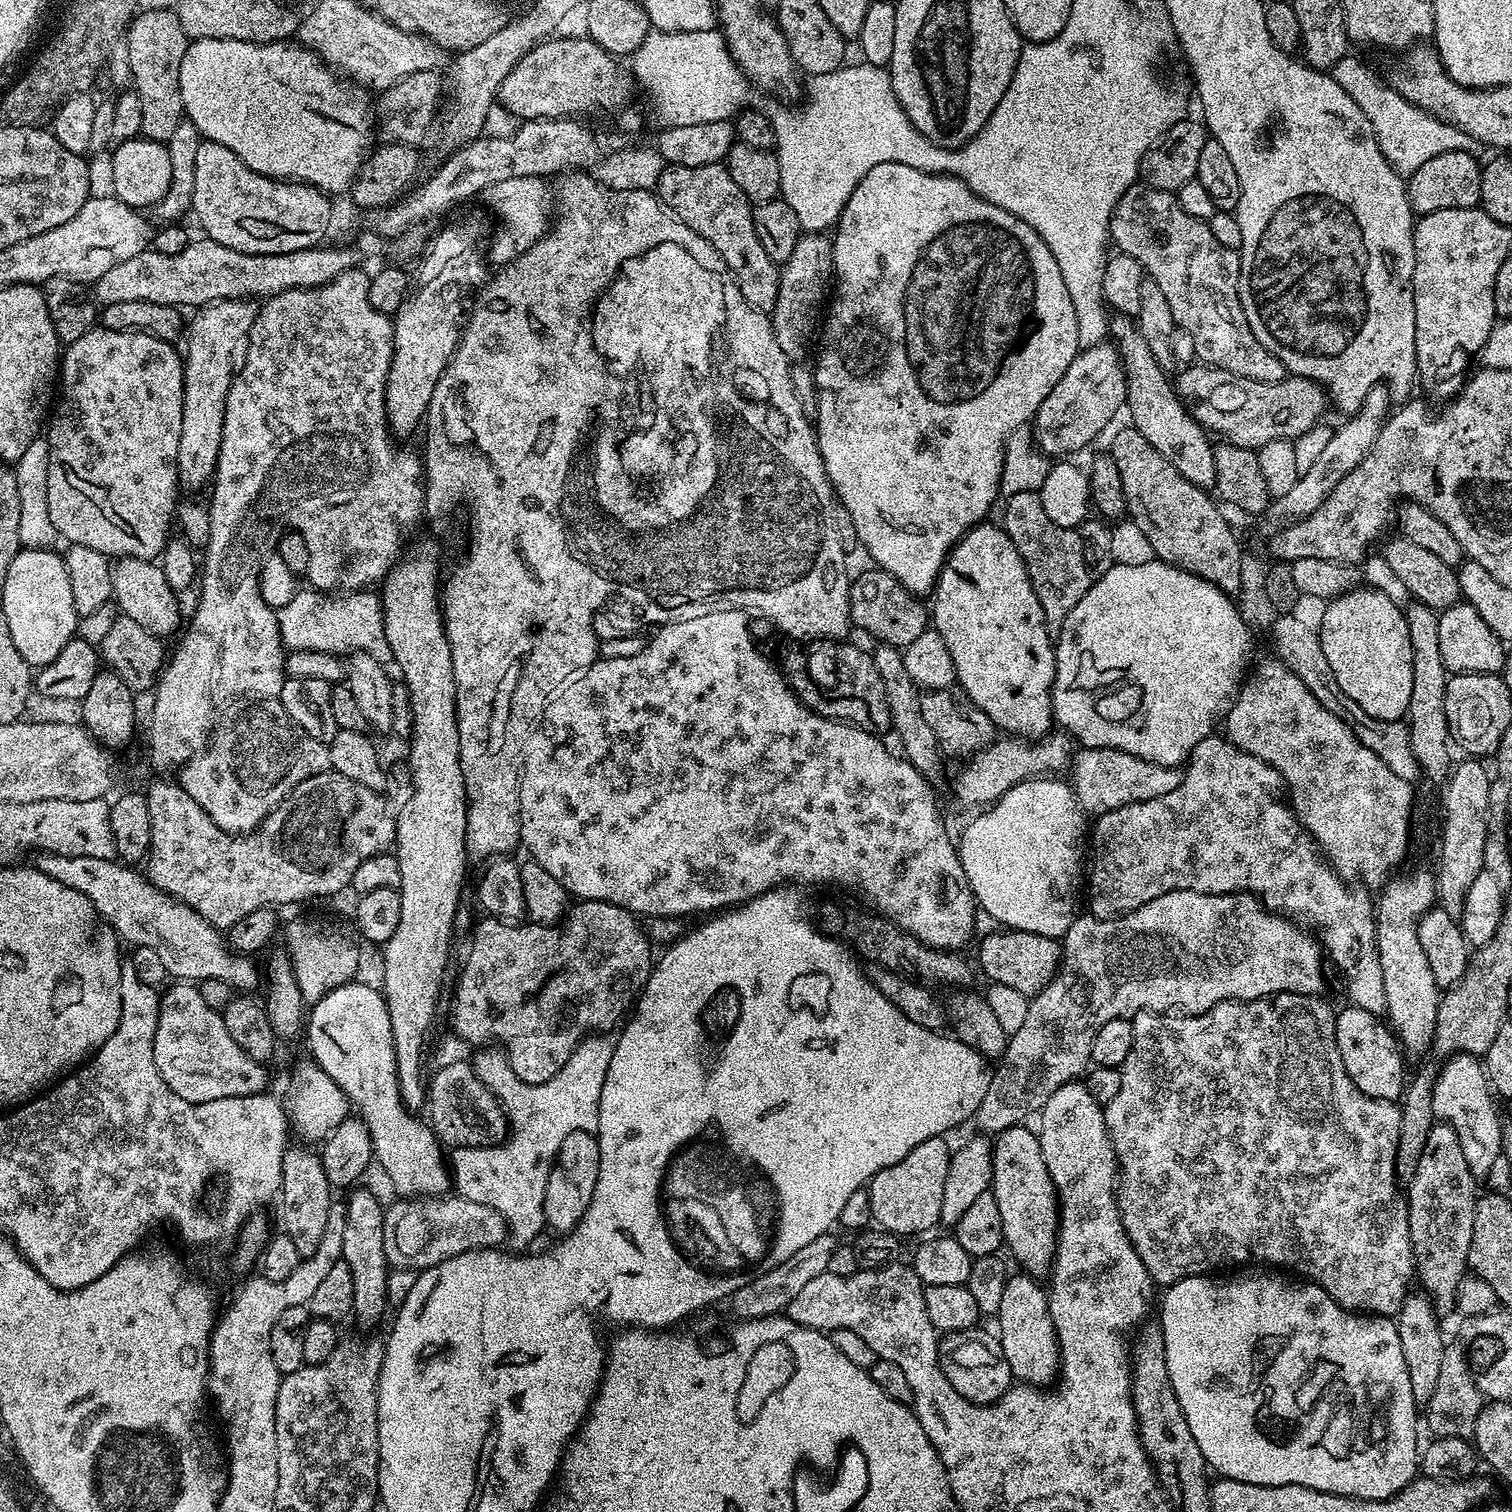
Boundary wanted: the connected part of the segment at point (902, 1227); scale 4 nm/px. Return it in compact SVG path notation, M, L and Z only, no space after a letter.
M932 1136L926 1142L914 1146L906 1158L894 1162L894 1166L886 1166L886 1170L878 1170L872 1179L868 1181L866 1187L870 1194L870 1210L873 1221L883 1231L895 1232L897 1237L916 1236L919 1232L931 1233L932 1227L940 1224L942 1214L942 1189L946 1186L946 1174L950 1170L953 1149L948 1148L947 1139L944 1136Z

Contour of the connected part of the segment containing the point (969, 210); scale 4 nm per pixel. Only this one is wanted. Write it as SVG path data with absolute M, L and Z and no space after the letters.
M882 162L882 166L874 166L874 170L858 182L834 225L835 232L836 236L831 237L834 291L822 320L822 335L818 340L820 357L814 365L816 444L835 499L849 511L863 551L868 551L879 571L889 572L906 591L924 598L927 592L929 595L935 589L948 553L971 528L987 517L984 515L998 500L1004 443L1008 436L1035 417L1046 394L1062 382L1062 374L1066 374L1070 362L1074 362L1077 352L1081 351L1078 318L1074 314L1074 302L1070 302L1070 294L1066 291L1066 282L1062 282L1062 270L1058 270L1058 262L1054 262L1054 254L1050 254L1050 246L1046 246L1022 218L975 196L952 176L935 176L932 172L914 170L914 166Z

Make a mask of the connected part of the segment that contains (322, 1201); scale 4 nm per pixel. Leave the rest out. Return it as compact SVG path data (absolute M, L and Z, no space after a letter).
M296 1142L284 1149L278 1193L279 1227L294 1241L294 1247L298 1249L301 1258L314 1254L314 1250L318 1250L318 1242L322 1242L322 1233L326 1231L326 1222L330 1219L330 1206L334 1203L332 1195L334 1195L332 1183L326 1178L320 1153L315 1147Z

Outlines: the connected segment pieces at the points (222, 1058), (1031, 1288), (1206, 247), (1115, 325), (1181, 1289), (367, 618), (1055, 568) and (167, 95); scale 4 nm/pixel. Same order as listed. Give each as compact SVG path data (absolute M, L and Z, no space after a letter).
M172 982L160 996L158 1026L154 1030L154 1066L162 1074L162 1082L191 1104L214 1102L214 1098L234 1098L235 1096L253 1096L264 1092L268 1084L268 1072L261 1061L250 1058L226 1030L223 1015L217 1009L206 1006L199 987L192 982Z
M1027 1274L1019 1275L1009 1275L1006 1291L1002 1293L1002 1306L998 1313L998 1339L1002 1354L1006 1354L1006 1362L1010 1362L1010 1370L1019 1383L1048 1386L1057 1379L1060 1372L1056 1321L1050 1318L1048 1293L1042 1287L1041 1281Z
M1143 182L1133 184L1126 190L1126 194L1122 194L1118 206L1114 206L1114 214L1108 223L1108 235L1117 253L1134 258L1143 266L1151 280L1158 282L1162 294L1166 294L1166 302L1170 302L1176 327L1186 330L1186 334L1194 338L1194 350L1199 363L1230 370L1230 374L1238 374L1258 382L1278 382L1284 379L1286 369L1283 362L1274 358L1274 354L1270 354L1270 350L1266 350L1266 346L1262 346L1262 342L1254 338L1246 322L1246 314L1240 305L1238 294L1239 252L1226 250L1226 246L1220 245L1214 234L1210 234L1207 222L1190 218L1190 214L1182 210L1173 193L1152 188Z
M1113 315L1110 320L1110 336L1124 362L1124 381L1128 387L1126 412L1132 415L1131 427L1136 428L1138 434L1142 434L1142 438L1146 438L1146 442L1150 442L1150 446L1154 446L1154 450L1158 450L1158 454L1162 454L1162 458L1166 458L1166 462L1170 462L1170 466L1174 466L1174 470L1178 470L1178 474L1182 474L1182 478L1194 482L1194 486L1199 488L1215 489L1216 463L1212 453L1213 441L1208 441L1209 433L1201 428L1200 423L1188 413L1184 401L1176 394L1170 376L1168 380L1169 373L1154 358L1154 354L1150 354L1150 346L1146 346L1146 338L1142 338L1135 319L1131 316Z
M1256 1270L1253 1276L1228 1276L1225 1280L1220 1276L1223 1275L1187 1276L1176 1284L1167 1285L1165 1292L1168 1293L1160 1304L1160 1317L1158 1317L1160 1329L1164 1332L1166 1370L1170 1370L1170 1382L1178 1398L1178 1406L1182 1406L1182 1414L1186 1414L1186 1426L1190 1426L1190 1434L1194 1434L1194 1442L1198 1442L1198 1450L1202 1450L1202 1458L1209 1469L1217 1477L1237 1480L1243 1484L1258 1486L1293 1484L1326 1494L1352 1496L1355 1500L1388 1500L1417 1479L1418 1405L1414 1398L1414 1390L1410 1390L1410 1373L1406 1370L1406 1358L1402 1358L1402 1341L1398 1339L1395 1319L1350 1312L1332 1301L1325 1288L1277 1274L1272 1270Z
M308 586L297 589L294 597L275 611L285 649L337 653L340 647L348 647L348 650L369 653L380 663L389 663L392 651L386 640L383 599L379 593L372 592L375 591L356 590L348 596L329 598L329 593L319 589Z
M1039 491L1014 494L1003 503L1004 533L1010 538L1010 542L1014 542L1014 546L1018 546L1018 554L1022 554L1026 574L1034 586L1034 594L1038 594L1038 602L1042 602L1042 614L1048 634L1055 638L1060 635L1070 610L1074 610L1074 606L1082 602L1094 579L1093 573L1088 571L1082 538L1077 529L1055 525L1046 516Z
M171 7L152 8L149 12L143 12L133 16L126 33L131 79L136 80L134 91L142 102L140 136L145 140L166 142L170 134L178 130L181 120L185 119L178 70L182 70L182 58L190 41Z

